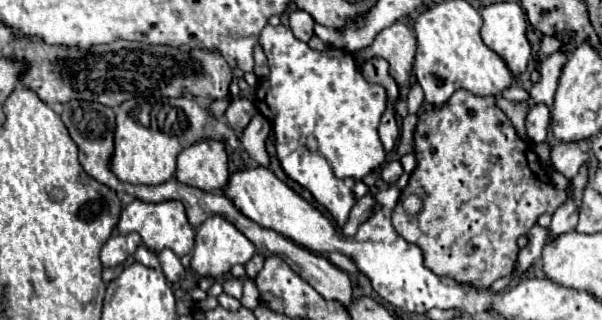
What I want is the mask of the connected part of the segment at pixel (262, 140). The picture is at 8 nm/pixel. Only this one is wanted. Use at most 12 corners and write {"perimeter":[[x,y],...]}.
{"perimeter":[[260,113],[242,133],[242,145],[262,167],[270,167],[266,137],[270,123]]}

